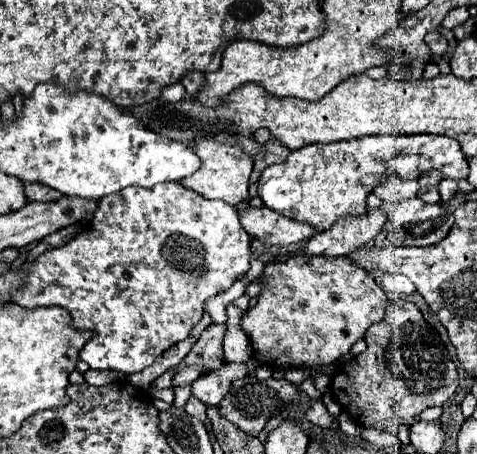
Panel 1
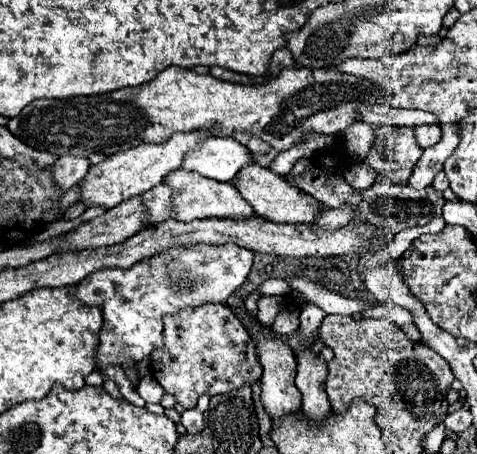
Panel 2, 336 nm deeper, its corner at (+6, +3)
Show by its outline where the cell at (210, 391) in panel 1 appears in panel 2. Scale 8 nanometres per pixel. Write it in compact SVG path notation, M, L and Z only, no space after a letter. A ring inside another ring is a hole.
M186 409L182 413L182 425L186 427L188 433L200 433L204 429L204 419L202 419L202 413L198 409Z

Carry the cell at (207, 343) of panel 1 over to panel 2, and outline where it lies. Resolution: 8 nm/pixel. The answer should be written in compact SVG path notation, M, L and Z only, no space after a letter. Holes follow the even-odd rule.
M204 305L200 309L182 309L176 317L164 319L164 345L152 353L152 377L176 399L176 403L184 409L192 409L200 395L224 395L242 385L252 385L262 377L262 365L256 361L256 349L248 331L232 309L228 305Z

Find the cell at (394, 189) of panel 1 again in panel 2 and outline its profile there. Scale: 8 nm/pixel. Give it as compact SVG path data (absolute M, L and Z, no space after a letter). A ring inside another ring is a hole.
M384 125L376 129L376 139L366 163L376 169L376 173L390 177L394 183L406 183L414 165L422 157L422 151L424 149L416 145L412 127Z

